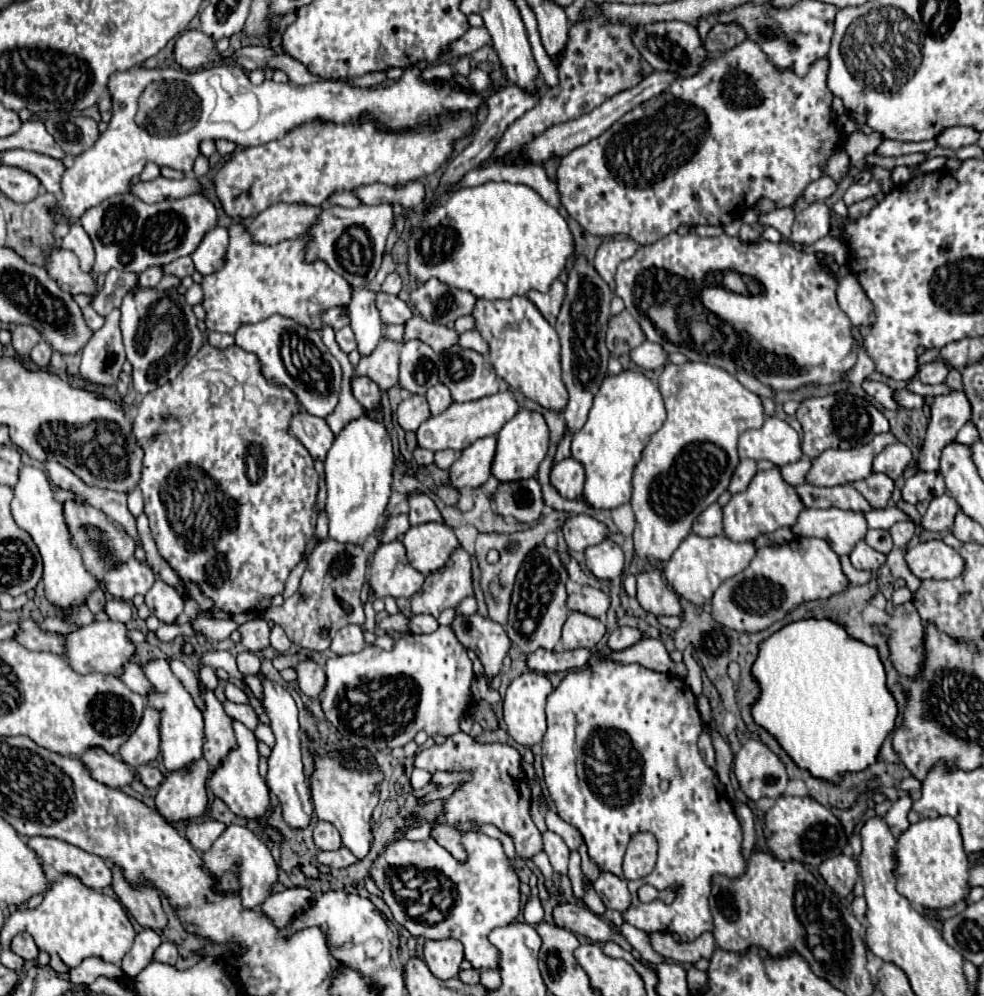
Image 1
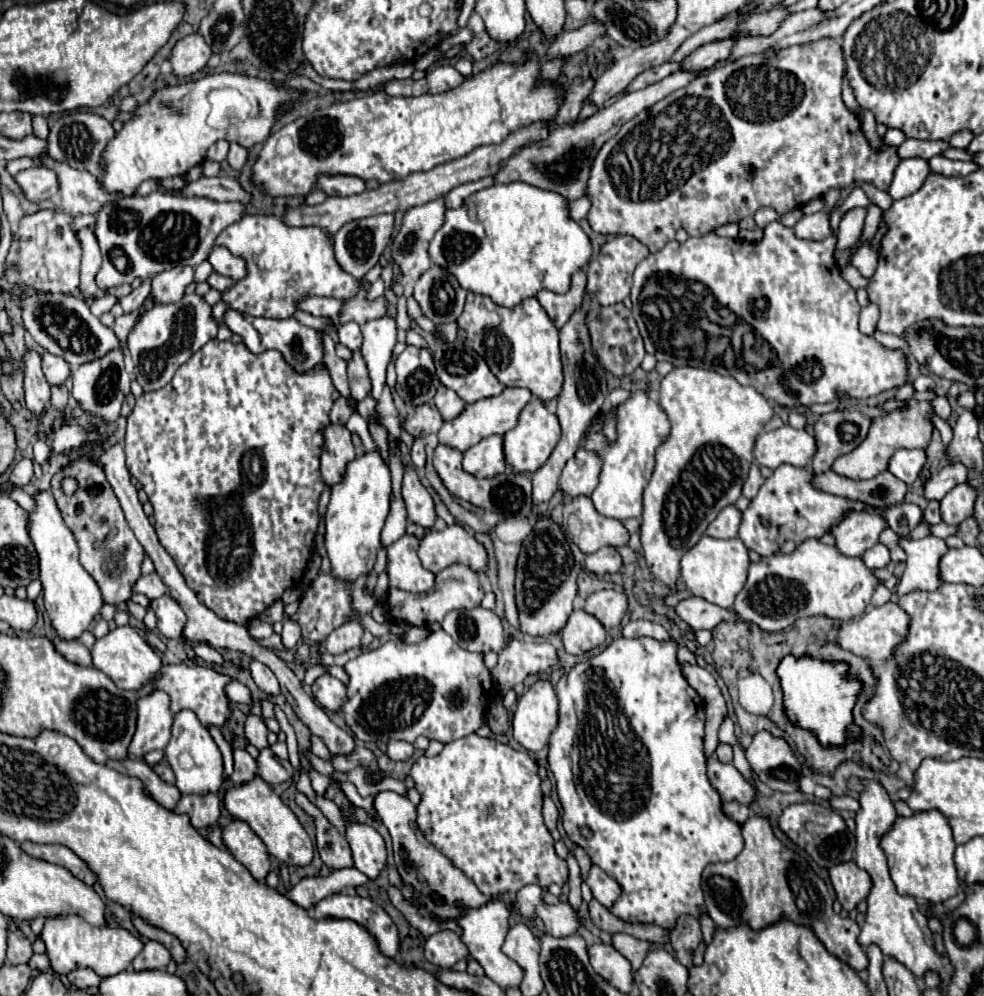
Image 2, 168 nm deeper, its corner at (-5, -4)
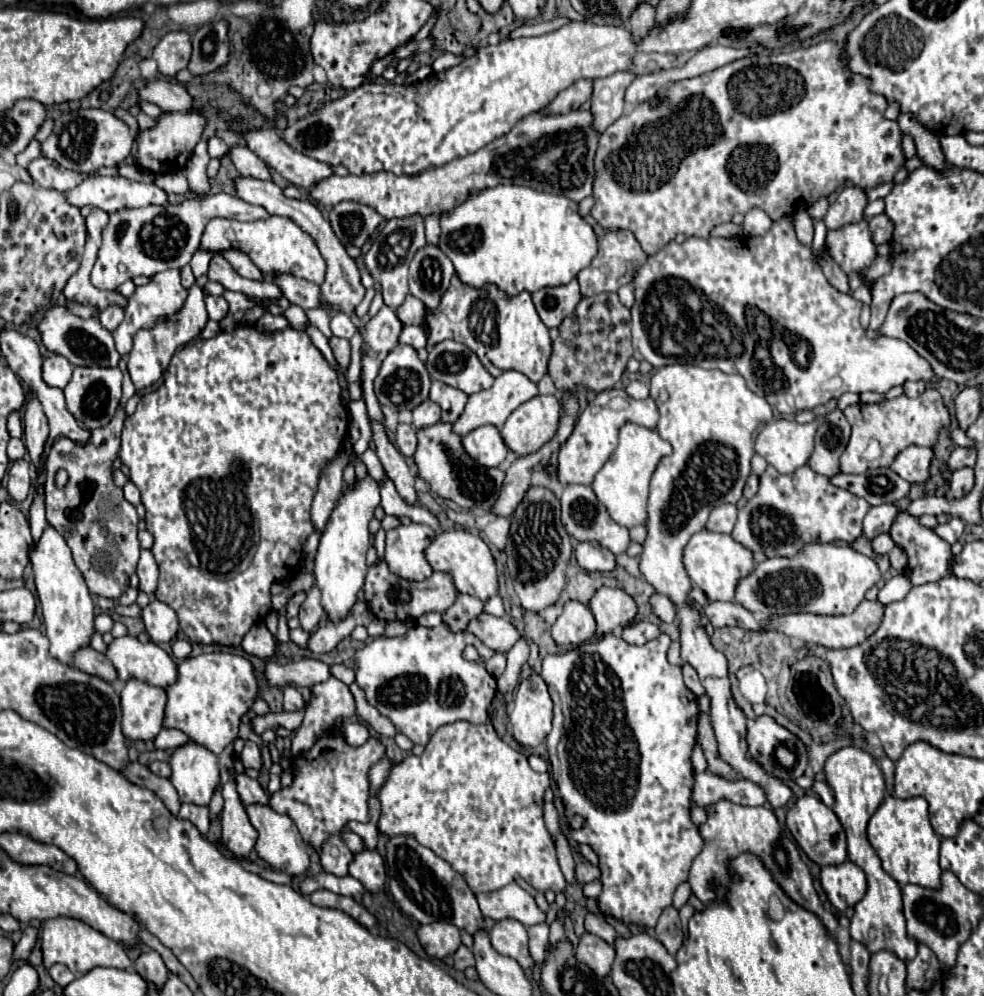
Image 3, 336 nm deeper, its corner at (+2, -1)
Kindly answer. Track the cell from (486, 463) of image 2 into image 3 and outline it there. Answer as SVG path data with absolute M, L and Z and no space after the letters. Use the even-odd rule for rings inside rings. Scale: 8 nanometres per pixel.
M491 424L469 432L463 438L463 448L477 464L487 466L487 468L499 466L509 452L505 448L505 442L503 442L499 430Z

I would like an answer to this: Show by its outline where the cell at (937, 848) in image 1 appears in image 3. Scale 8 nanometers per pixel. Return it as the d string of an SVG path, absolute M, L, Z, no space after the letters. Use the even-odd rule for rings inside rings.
M895 796L885 798L879 810L869 820L867 838L875 848L877 856L881 858L883 870L893 880L897 880L899 886L917 884L929 890L937 890L941 886L941 874L943 874L939 866L941 838L935 834L929 822L929 806L923 798L913 800L901 800Z

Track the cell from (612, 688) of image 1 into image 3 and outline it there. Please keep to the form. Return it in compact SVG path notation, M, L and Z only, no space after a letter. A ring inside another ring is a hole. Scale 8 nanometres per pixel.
M607 634L601 638L601 642L591 644L583 644L571 652L565 654L551 654L542 661L541 677L548 687L549 694L554 705L554 716L552 721L552 730L547 736L547 750L549 750L549 760L552 766L552 778L559 786L557 795L561 799L565 815L571 819L573 816L581 816L583 818L583 826L579 830L573 830L571 826L567 828L567 834L579 842L579 844L587 844L595 850L595 854L599 856L599 870L601 870L601 882L603 882L603 890L597 898L597 904L601 908L601 912L605 916L613 916L617 920L623 920L625 924L635 924L635 926L643 926L643 928L655 928L661 912L673 904L673 892L681 882L687 882L689 876L689 868L695 860L695 856L703 850L705 840L699 832L699 826L693 824L691 820L691 792L693 792L693 782L695 782L695 772L693 772L693 764L691 764L691 750L695 746L695 738L697 738L697 716L699 716L699 706L697 706L697 696L693 696L693 692L689 692L689 688L683 682L683 674L681 674L681 666L673 666L667 660L667 650L669 650L671 638L667 634L659 634L657 638L649 640L643 646L631 646L625 640L621 640L615 634Z

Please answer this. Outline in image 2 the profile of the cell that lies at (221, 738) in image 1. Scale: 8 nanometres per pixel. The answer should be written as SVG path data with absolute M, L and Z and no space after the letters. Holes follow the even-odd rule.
M236 739L234 741L234 775L232 781L236 785L248 783L256 777L256 761L246 751L246 741Z

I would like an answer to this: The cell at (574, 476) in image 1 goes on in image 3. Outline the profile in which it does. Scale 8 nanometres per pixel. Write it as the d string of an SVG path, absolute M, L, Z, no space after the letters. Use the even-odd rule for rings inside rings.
M617 388L599 392L581 412L577 420L577 428L573 430L573 436L569 436L569 440L561 446L559 466L557 466L559 482L561 484L591 484L595 474L609 460L611 452L617 448L617 432L621 424L625 424L627 420L647 426L647 428L655 428L659 420L655 402L651 398L633 400L625 394L625 390L617 390Z

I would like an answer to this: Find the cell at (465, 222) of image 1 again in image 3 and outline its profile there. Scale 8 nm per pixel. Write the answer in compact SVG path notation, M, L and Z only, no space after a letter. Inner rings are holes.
M493 186L481 192L471 192L467 200L455 206L451 212L443 212L441 218L439 248L455 264L455 272L461 282L483 288L485 284L495 284L507 296L517 296L519 292L537 292L545 286L563 286L573 280L579 270L591 264L597 254L597 238L591 226L577 214L577 204L567 196L537 192L525 186Z

